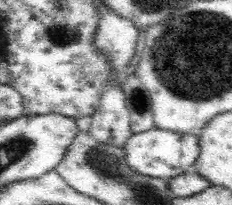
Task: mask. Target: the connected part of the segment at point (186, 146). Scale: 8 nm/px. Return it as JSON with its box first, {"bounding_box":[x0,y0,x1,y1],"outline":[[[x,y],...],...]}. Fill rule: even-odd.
{"bounding_box":[121,127,199,180],"outline":[[[156,127],[144,132],[132,133],[121,149],[123,150],[123,162],[132,172],[140,176],[164,180],[193,171],[193,162],[199,153],[196,136],[160,130]]]}

